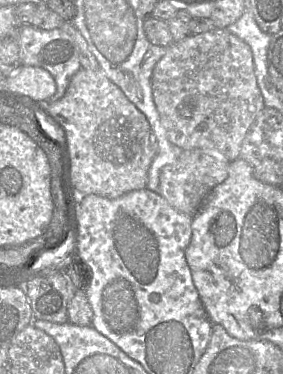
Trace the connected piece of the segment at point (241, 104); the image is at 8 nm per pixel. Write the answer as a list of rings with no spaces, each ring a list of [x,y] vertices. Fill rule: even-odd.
[[[226,28],[190,34],[167,46],[167,52],[152,72],[152,92],[160,122],[173,145],[181,150],[216,150],[230,162],[239,158],[244,137],[258,114],[265,108],[255,76],[251,48]]]

